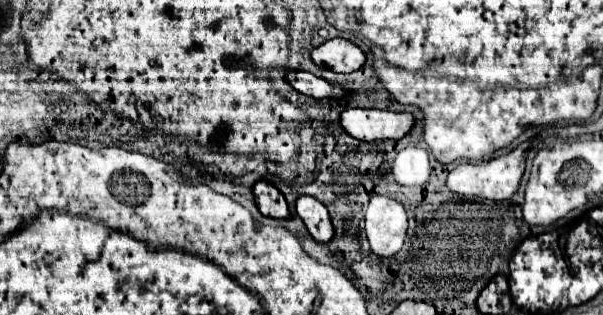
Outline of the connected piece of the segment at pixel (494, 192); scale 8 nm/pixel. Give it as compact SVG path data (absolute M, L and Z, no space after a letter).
M521 143L517 149L513 149L507 155L489 159L487 163L481 165L471 165L471 163L463 163L457 165L449 177L447 177L447 187L459 195L465 197L485 197L485 199L495 199L495 201L503 201L503 199L511 199L513 193L519 189L523 171L525 171L525 157L527 157L527 149L529 143Z

